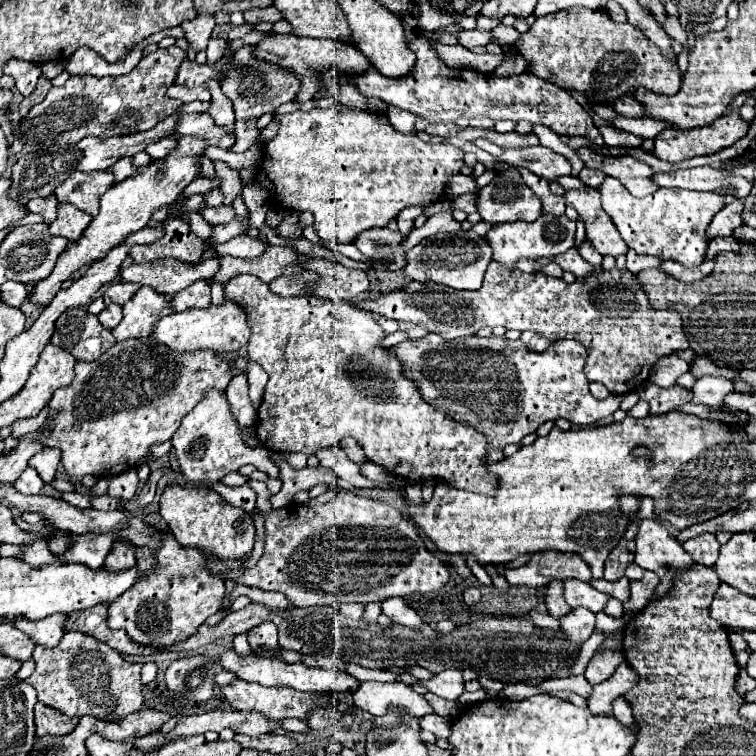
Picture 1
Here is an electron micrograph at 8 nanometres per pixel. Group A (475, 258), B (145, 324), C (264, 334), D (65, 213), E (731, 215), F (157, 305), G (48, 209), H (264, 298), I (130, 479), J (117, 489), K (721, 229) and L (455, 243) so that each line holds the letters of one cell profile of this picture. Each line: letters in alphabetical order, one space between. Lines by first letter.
A L
B F
C H
D
E K
G
I J

